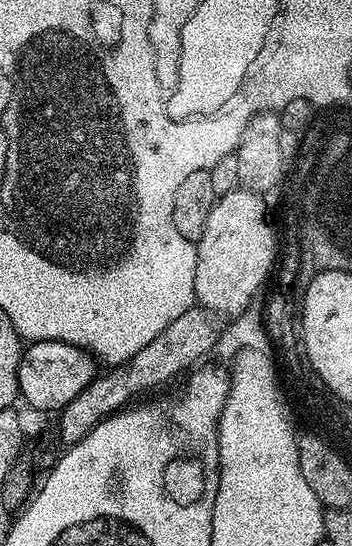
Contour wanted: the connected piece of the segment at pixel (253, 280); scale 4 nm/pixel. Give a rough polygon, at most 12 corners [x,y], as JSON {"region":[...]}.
{"region":[[261,194],[217,197],[195,242],[196,301],[239,316],[278,257]]}

